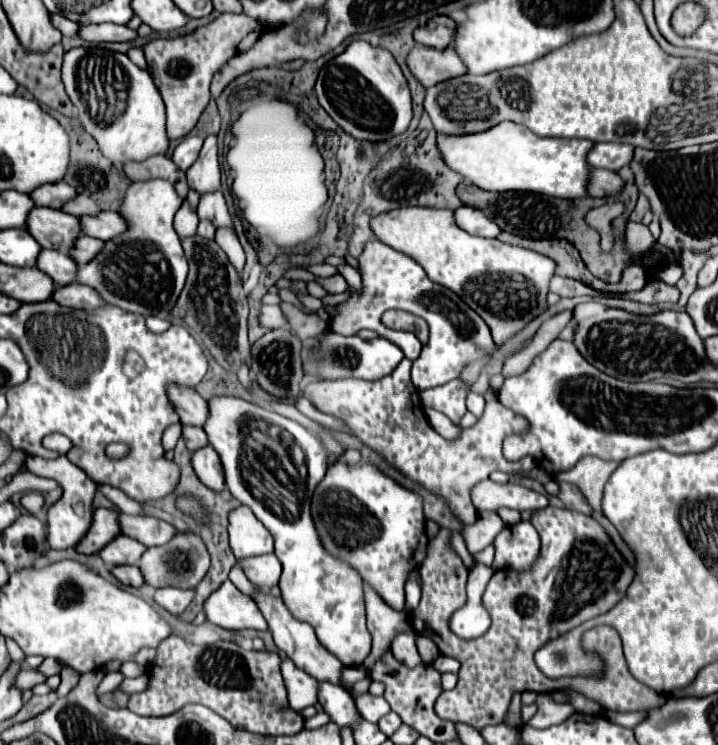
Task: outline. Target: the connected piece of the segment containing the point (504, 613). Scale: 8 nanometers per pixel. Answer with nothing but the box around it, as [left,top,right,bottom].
[412,505,666,729]

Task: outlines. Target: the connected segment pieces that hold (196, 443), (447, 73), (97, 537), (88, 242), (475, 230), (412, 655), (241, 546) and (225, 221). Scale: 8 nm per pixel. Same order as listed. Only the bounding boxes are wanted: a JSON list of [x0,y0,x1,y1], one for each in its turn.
[[182,425,206,451],[406,45,466,87],[76,509,118,555],[68,235,104,265],[454,205,500,237],[392,633,422,667],[228,505,274,559],[198,193,234,231]]

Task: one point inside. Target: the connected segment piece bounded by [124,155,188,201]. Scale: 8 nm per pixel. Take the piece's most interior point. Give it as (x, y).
(161, 167)

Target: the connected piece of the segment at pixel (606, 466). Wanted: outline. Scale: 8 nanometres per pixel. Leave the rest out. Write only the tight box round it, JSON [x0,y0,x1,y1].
[554,457,616,513]

